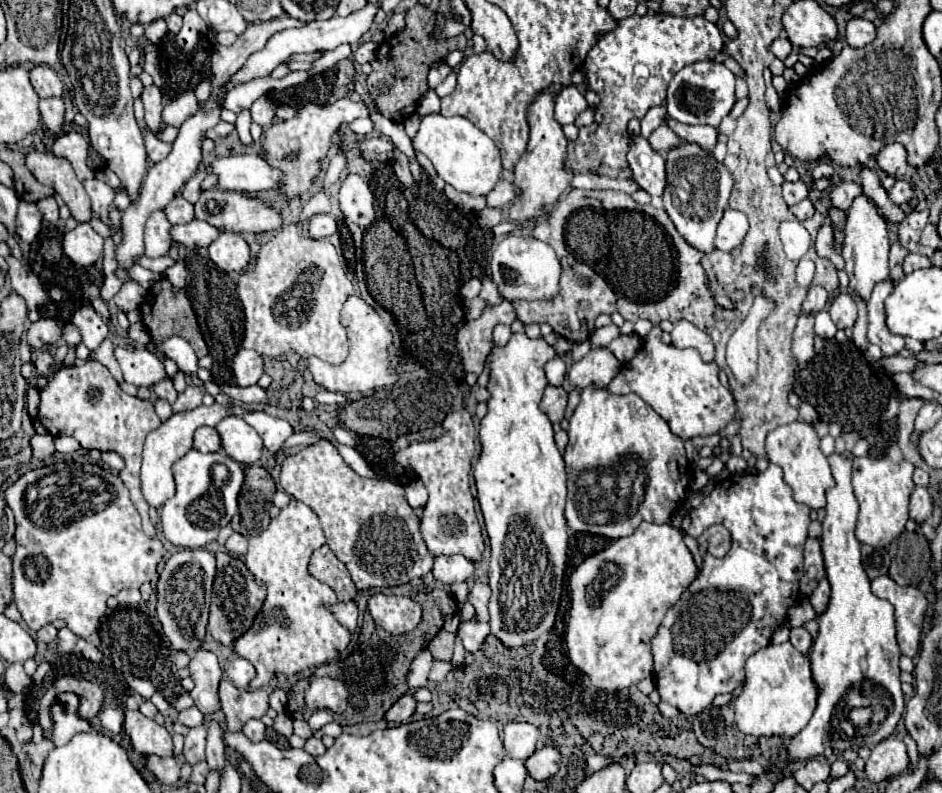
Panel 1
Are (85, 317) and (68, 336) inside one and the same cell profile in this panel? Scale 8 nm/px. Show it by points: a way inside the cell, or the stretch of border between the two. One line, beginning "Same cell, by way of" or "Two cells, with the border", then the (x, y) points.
Two cells, with the border (71, 322), (79, 328), (79, 332), (81, 333), (82, 337), (82, 343)

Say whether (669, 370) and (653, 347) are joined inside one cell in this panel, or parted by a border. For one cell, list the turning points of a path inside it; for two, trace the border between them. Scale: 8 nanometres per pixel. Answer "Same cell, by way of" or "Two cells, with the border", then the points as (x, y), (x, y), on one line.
Same cell, by way of (664, 370)

